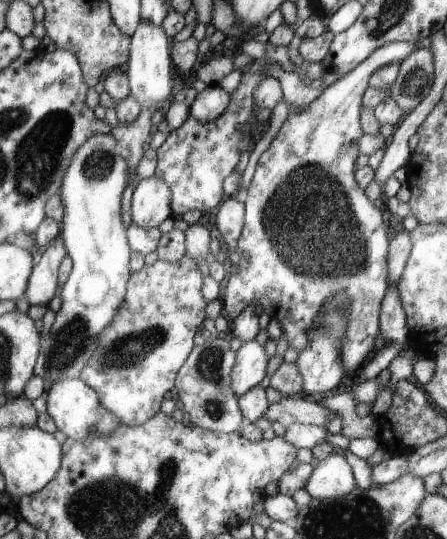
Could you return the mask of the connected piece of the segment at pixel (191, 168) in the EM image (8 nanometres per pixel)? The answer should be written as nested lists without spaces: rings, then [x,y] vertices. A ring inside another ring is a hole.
[[[256,58],[240,72],[237,88],[230,93],[225,110],[211,119],[201,123],[189,115],[183,124],[170,130],[165,141],[156,149],[156,167],[154,174],[159,175],[169,186],[171,216],[182,215],[187,210],[199,210],[201,213],[217,206],[225,198],[222,191],[223,179],[234,170],[238,155],[252,146],[251,133],[241,133],[240,125],[253,122],[253,110],[257,105],[252,99],[254,87],[265,77],[262,68],[272,61]]]

